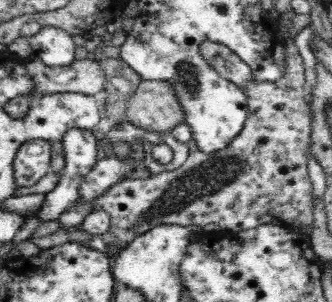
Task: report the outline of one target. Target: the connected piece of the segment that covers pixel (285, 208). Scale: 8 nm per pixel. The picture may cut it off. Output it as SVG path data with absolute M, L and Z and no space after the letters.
M207 39L202 41L200 54L223 78L243 89L246 100L248 100L248 117L242 131L230 141L228 147L220 151L204 153L197 150L189 153L187 160L172 171L156 173L147 178L128 178L118 181L119 185L118 183L112 185L104 195L92 201L75 203L74 207L70 207L70 211L65 211L58 217L59 222L65 228L75 229L83 223L83 219L93 209L102 209L110 216L108 233L91 235L93 238L82 246L112 256L118 252L118 249L134 241L136 237L162 224L176 224L184 227L199 225L203 228L208 223L216 223L222 230L230 232L252 229L254 226L265 223L290 227L296 231L312 226L314 219L312 182L308 176L308 156L306 156L311 133L310 108L304 99L305 80L302 56L293 40L285 39L284 75L278 81L272 82L256 80L250 72L250 66L221 43L214 43Z

